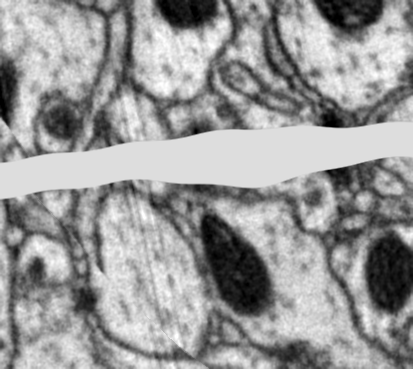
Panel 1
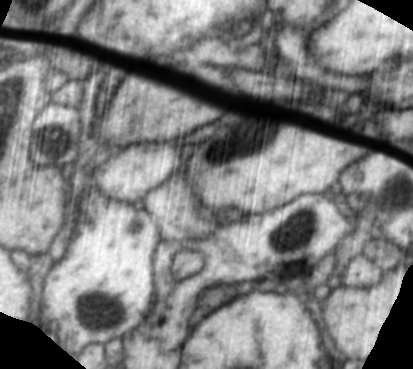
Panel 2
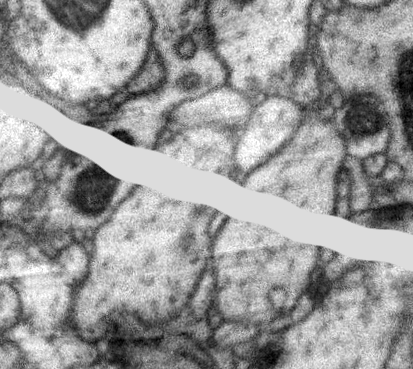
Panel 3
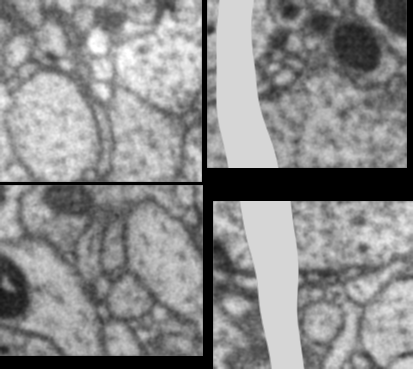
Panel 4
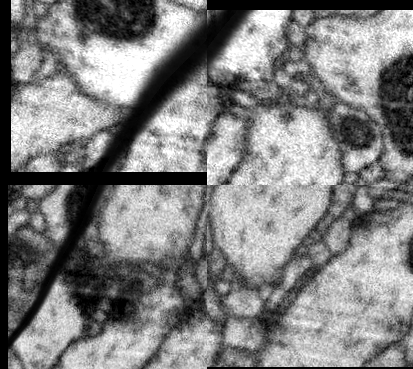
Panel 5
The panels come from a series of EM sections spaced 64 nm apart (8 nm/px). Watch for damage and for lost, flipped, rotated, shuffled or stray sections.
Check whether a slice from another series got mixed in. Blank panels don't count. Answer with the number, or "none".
4

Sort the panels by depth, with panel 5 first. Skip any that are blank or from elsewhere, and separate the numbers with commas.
5, 3, 2, 1

